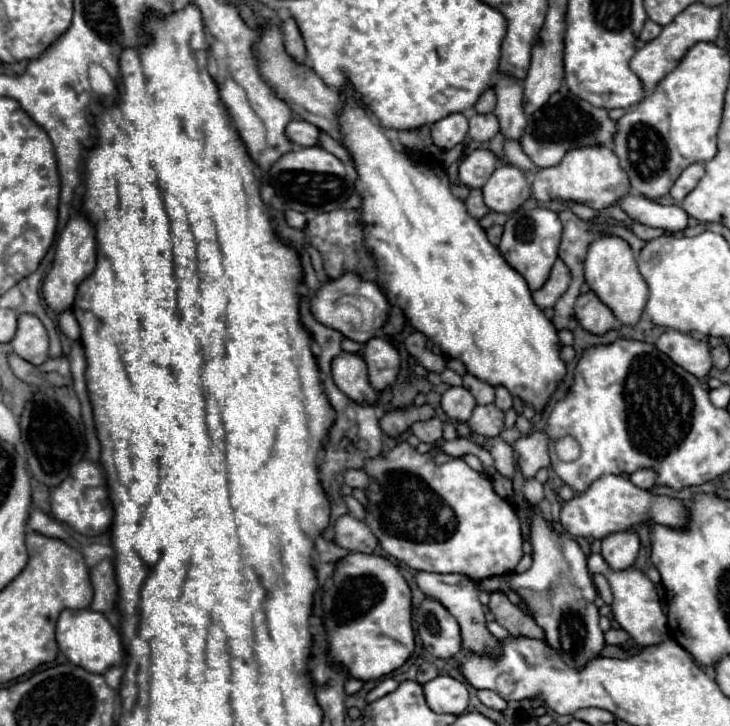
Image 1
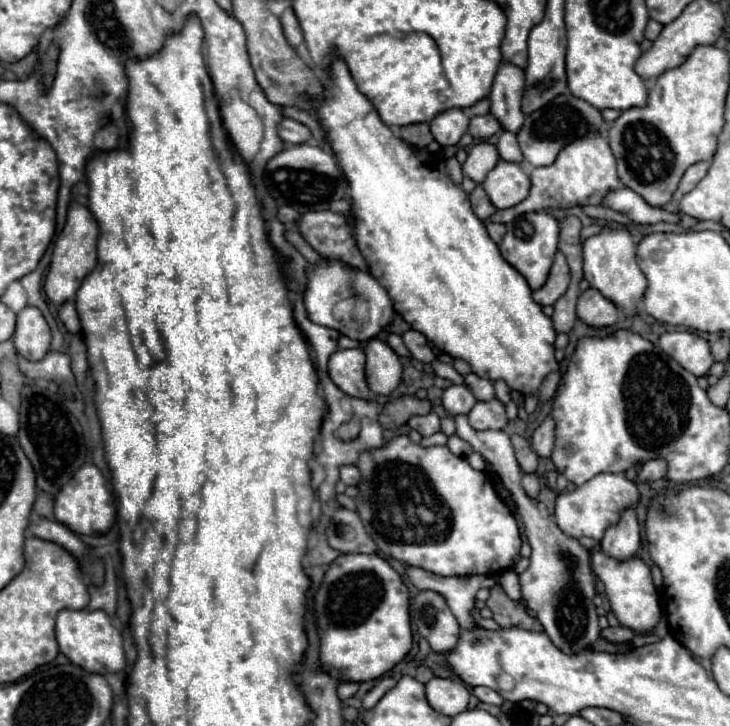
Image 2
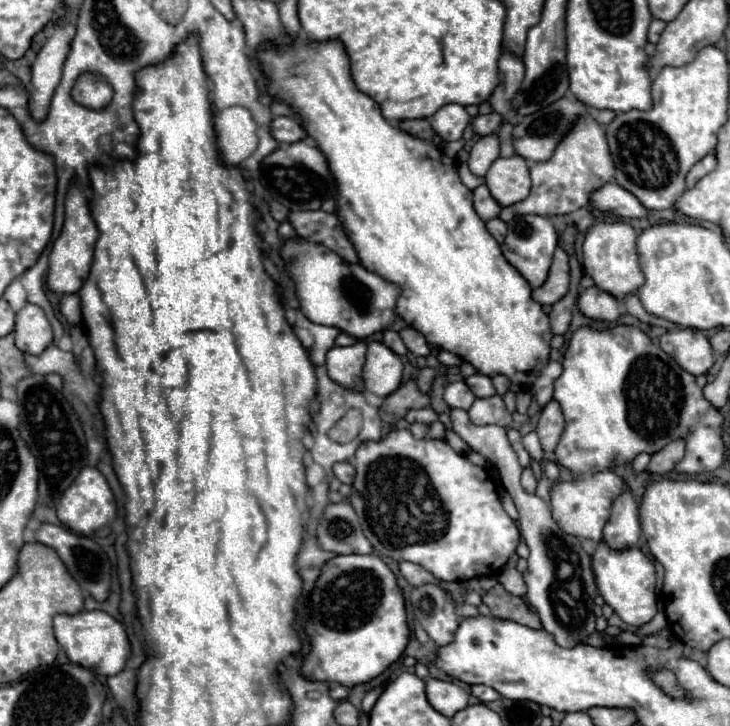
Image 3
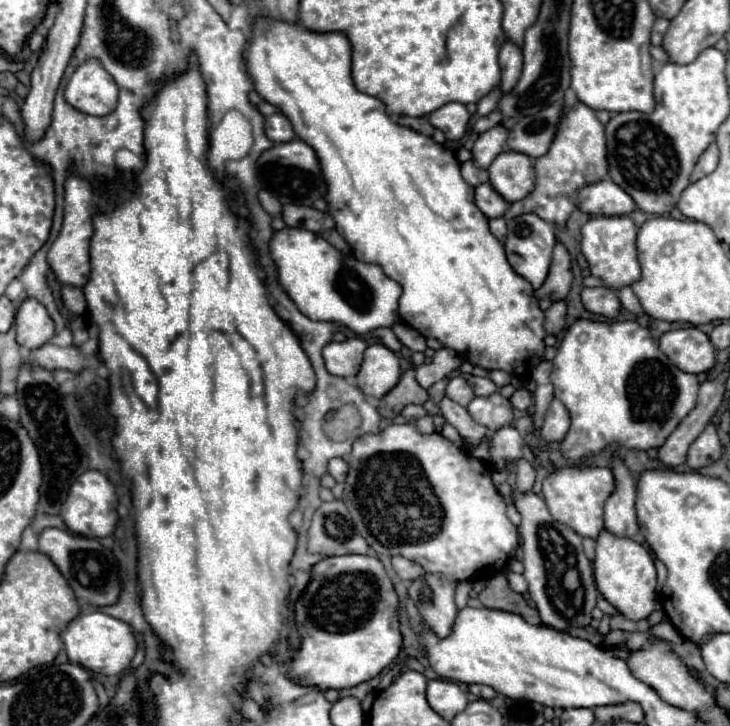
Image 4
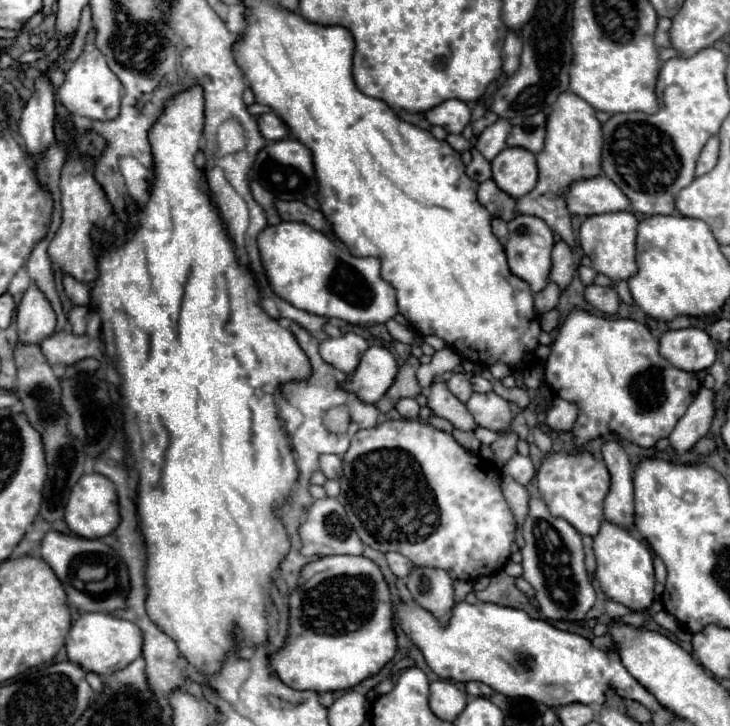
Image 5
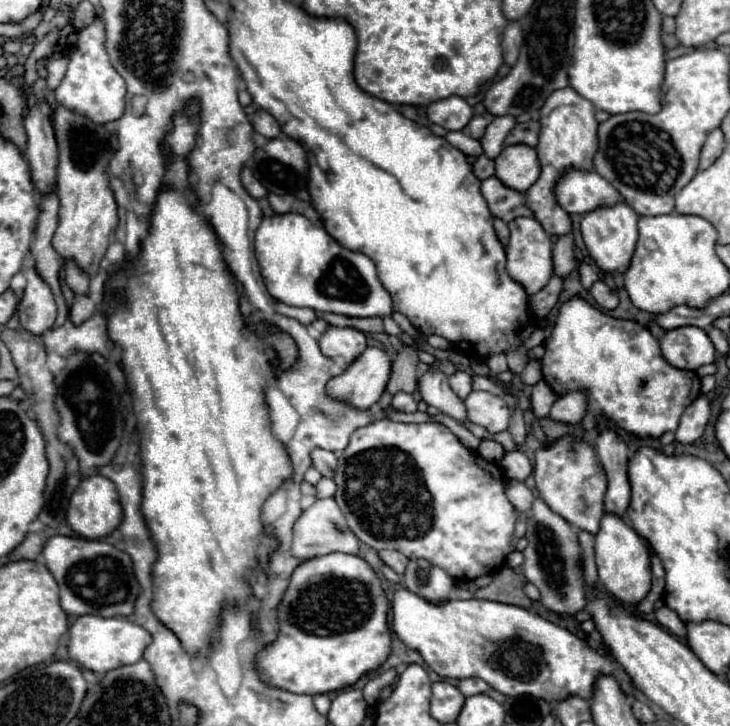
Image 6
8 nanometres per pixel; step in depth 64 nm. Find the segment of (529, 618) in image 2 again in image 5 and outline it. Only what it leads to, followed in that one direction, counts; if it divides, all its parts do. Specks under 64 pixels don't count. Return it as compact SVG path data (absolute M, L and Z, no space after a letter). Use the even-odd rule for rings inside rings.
M504 570L494 574L490 584L488 584L488 588L482 590L482 592L476 592L476 598L480 602L490 602L490 604L518 608L518 610L524 610L526 614L530 614L530 618L540 618L538 610L530 604L528 596L514 586L514 578L508 576Z

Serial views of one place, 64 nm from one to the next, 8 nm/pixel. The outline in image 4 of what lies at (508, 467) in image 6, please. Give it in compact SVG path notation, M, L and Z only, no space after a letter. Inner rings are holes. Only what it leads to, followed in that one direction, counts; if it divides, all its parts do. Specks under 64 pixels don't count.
M516 460L516 484L522 492L530 492L534 486L534 468L526 460Z

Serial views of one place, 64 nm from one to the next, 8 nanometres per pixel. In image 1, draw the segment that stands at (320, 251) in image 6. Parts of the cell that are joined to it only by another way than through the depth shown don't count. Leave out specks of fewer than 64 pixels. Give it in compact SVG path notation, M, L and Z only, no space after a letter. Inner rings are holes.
M344 274L342 278L330 280L318 290L316 298L312 300L312 312L316 320L322 322L324 326L336 328L346 338L364 344L372 336L376 336L376 332L382 328L388 314L388 302L374 282L360 280L356 274Z

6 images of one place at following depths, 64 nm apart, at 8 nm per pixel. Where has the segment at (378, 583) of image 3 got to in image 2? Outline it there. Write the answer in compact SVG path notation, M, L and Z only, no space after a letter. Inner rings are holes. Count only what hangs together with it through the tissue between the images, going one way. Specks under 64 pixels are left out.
M378 554L338 556L316 592L320 666L338 680L366 682L390 672L412 648L408 588Z

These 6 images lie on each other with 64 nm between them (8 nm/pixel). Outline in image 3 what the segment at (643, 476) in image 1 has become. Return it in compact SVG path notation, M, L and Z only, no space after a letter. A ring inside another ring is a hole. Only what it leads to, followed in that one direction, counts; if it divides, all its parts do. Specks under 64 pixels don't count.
M676 440L676 442L670 442L664 450L656 452L648 464L648 472L652 474L668 474L674 464L684 456L684 442L682 440Z

